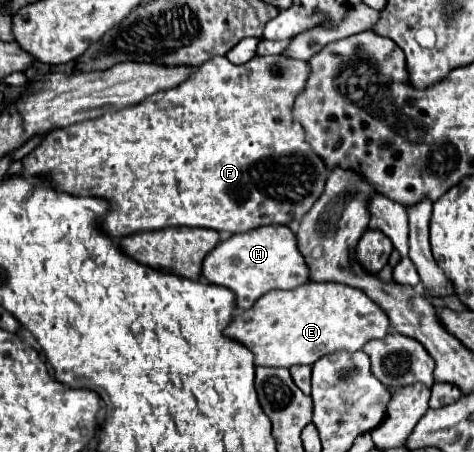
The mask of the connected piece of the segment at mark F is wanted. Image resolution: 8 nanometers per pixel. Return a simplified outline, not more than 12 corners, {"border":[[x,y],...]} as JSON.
{"border":[[218,56],[52,130],[24,178],[98,226],[298,224],[330,170],[304,60]]}

